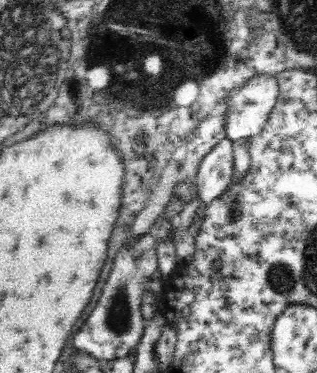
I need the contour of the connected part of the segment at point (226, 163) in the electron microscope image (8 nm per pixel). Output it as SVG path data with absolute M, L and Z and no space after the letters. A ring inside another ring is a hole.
M226 138L202 160L197 177L197 192L201 203L207 205L225 195L233 173L232 145Z

